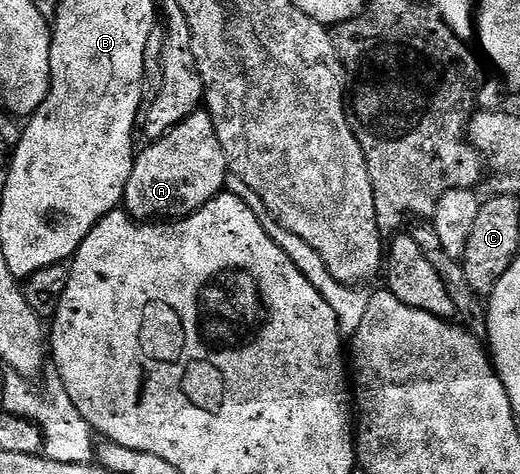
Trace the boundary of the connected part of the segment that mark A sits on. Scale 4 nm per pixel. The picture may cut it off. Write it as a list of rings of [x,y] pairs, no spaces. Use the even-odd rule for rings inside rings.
[[[208,111],[192,113],[158,141],[149,141],[146,149],[133,159],[131,179],[127,179],[124,208],[130,217],[142,223],[150,219],[190,217],[226,188],[229,164]]]

